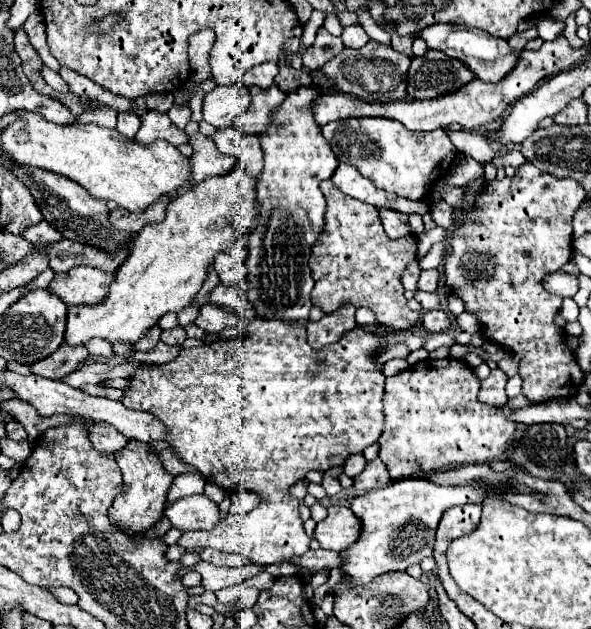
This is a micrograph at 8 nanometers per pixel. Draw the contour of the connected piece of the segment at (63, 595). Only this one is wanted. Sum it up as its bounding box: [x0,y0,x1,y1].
[51,587,78,605]

